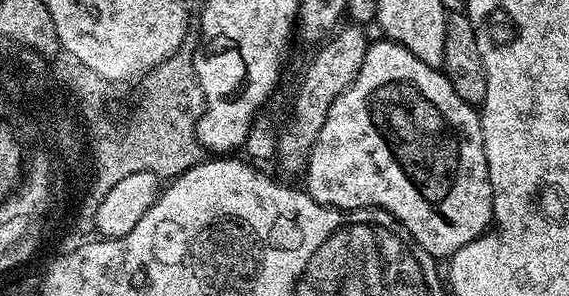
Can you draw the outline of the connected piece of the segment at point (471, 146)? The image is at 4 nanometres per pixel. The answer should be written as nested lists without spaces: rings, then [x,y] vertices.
[[[380,38],[377,44],[376,41],[369,43],[364,61],[354,82],[330,106],[330,114],[326,114],[326,122],[308,156],[307,176],[306,191],[310,198],[314,198],[314,202],[324,204],[327,208],[349,210],[380,208],[383,212],[390,213],[398,222],[402,222],[402,226],[406,226],[406,230],[410,230],[412,237],[429,254],[437,258],[451,258],[455,252],[462,250],[462,246],[466,246],[489,231],[492,224],[492,187],[490,186],[490,170],[486,166],[479,111],[461,98],[458,90],[454,90],[454,86],[440,68],[432,68],[426,62],[422,62],[422,58],[410,54],[410,50],[406,50],[406,46],[396,44],[387,38]]]

